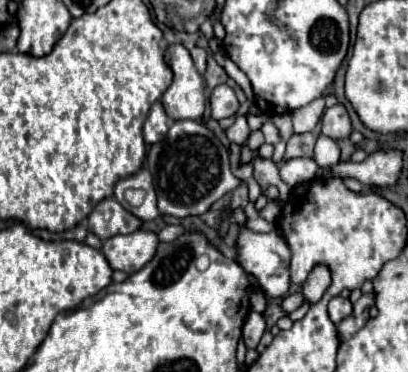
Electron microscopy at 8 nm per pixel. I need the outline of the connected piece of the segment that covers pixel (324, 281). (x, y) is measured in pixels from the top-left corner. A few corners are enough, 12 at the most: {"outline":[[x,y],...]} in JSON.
{"outline":[[326,264],[312,268],[302,284],[304,300],[318,302],[330,284]]}

